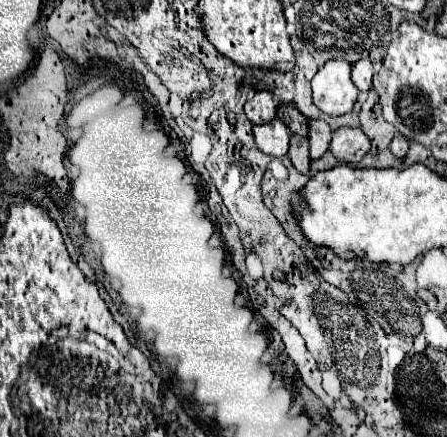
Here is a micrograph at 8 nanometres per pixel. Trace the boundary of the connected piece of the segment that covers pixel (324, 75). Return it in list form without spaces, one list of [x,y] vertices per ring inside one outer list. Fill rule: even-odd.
[[[330,60],[312,78],[314,104],[324,114],[342,116],[352,110],[358,90],[350,80],[350,68],[344,60]]]

